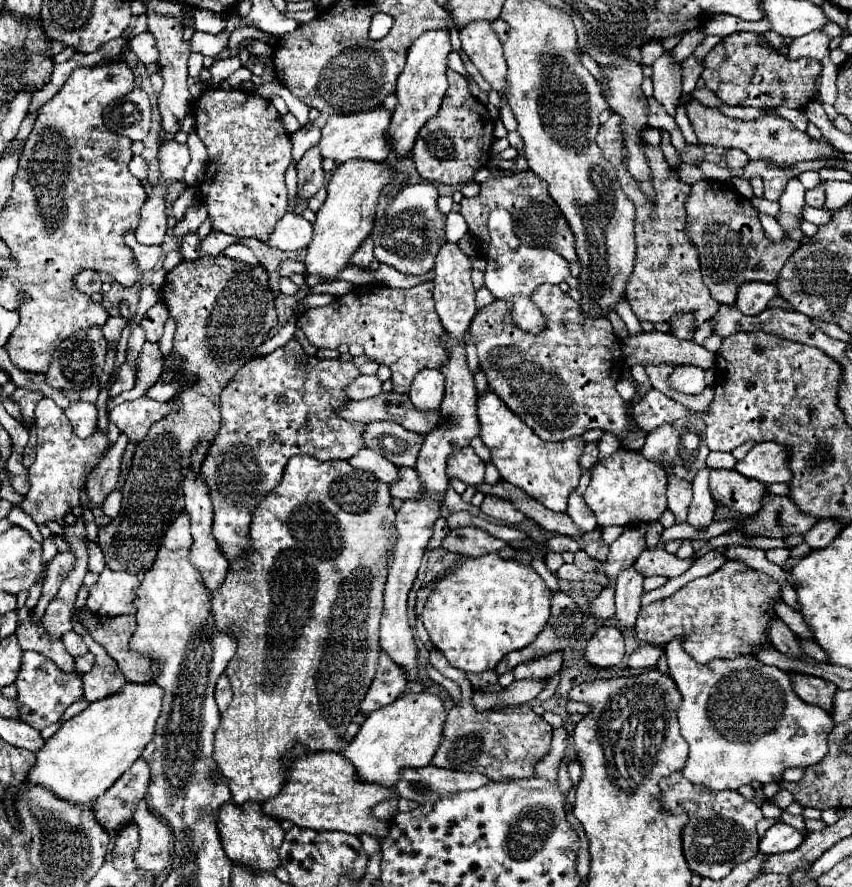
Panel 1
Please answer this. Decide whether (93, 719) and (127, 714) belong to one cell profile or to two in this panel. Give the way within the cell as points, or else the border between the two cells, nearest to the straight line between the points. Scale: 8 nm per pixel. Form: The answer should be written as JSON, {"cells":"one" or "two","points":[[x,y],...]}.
{"cells":"one","points":[[110,716]]}

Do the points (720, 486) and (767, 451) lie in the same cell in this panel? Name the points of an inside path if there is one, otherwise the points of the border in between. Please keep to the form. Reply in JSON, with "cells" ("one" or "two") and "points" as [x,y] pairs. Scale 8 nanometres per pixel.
{"cells":"two","points":[[735,469],[737,472],[739,472],[739,474],[742,474],[747,478],[760,480],[761,482],[764,482],[768,485]]}

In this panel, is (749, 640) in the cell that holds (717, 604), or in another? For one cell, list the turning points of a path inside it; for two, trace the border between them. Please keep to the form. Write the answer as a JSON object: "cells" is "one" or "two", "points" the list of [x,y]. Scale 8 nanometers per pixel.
{"cells":"one","points":[[746,621]]}

